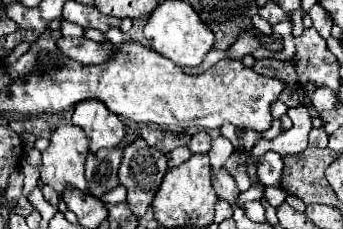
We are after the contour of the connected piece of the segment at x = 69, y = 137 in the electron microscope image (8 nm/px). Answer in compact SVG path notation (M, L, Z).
M60 124L50 136L50 146L42 152L40 180L50 184L58 194L70 184L80 192L88 192L84 180L84 158L88 154L88 138L74 124Z

